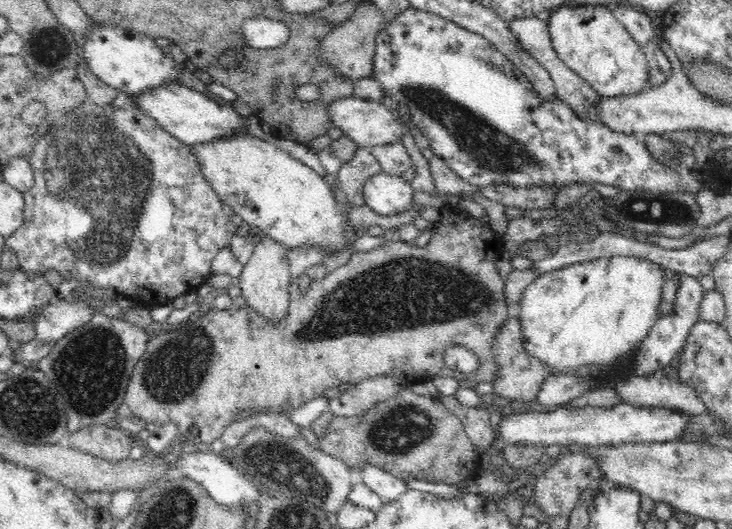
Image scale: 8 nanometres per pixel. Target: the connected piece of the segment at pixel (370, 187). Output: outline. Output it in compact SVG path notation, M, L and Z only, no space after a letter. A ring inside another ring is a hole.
M394 174L370 176L363 186L363 201L376 214L395 215L414 208L410 183Z

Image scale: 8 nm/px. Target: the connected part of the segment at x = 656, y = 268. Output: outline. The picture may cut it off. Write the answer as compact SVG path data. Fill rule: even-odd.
M622 255L595 258L541 274L530 286L525 288L521 298L518 300L520 322L515 323L521 326L522 346L524 346L524 350L526 350L530 356L543 362L546 366L553 368L554 375L570 375L572 372L576 372L576 368L588 366L588 364L599 364L599 366L603 366L603 368L608 368L608 366L614 364L616 358L620 358L622 354L628 354L636 344L640 344L640 342L648 336L648 332L652 330L652 326L654 326L655 322L659 319L658 306L660 306L662 290L664 290L666 282L664 269L662 269L660 265L642 257Z

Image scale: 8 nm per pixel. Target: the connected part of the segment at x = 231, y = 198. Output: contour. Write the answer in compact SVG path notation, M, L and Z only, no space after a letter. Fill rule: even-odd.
M240 134L194 145L192 153L220 200L251 227L259 228L286 248L312 245L320 247L325 256L362 236L362 230L349 228L347 213L336 203L334 188L324 177L266 140Z

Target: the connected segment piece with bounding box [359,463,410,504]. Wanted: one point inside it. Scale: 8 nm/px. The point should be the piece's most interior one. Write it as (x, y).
(388, 486)

